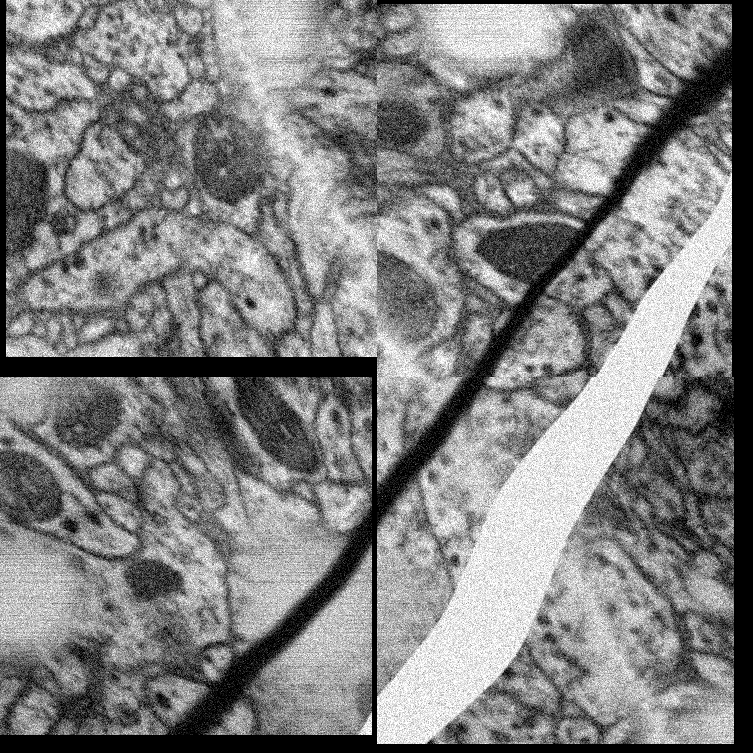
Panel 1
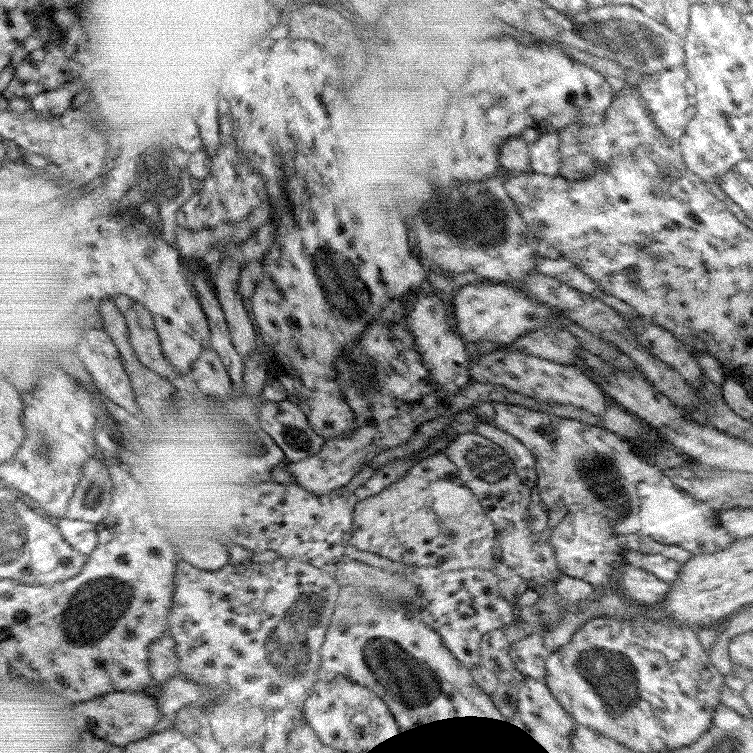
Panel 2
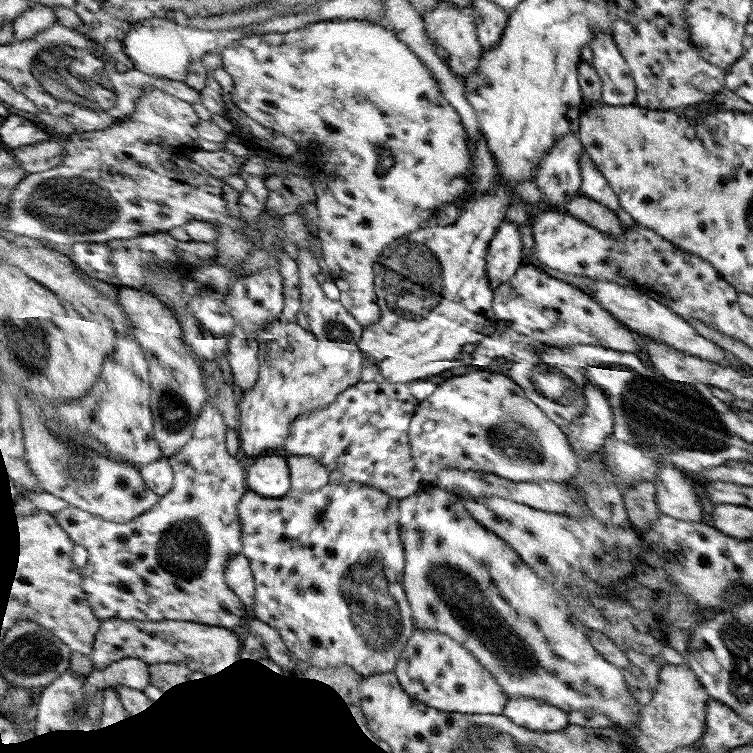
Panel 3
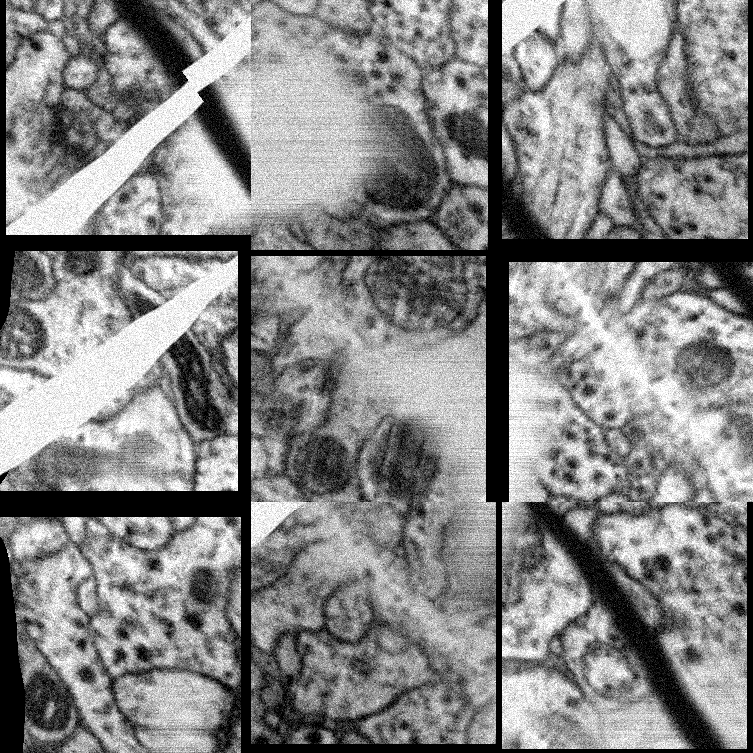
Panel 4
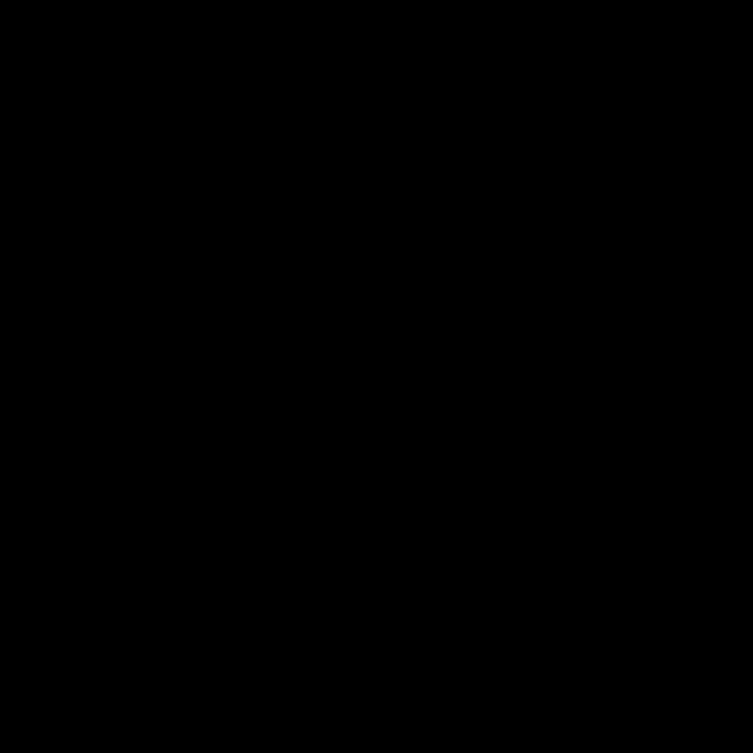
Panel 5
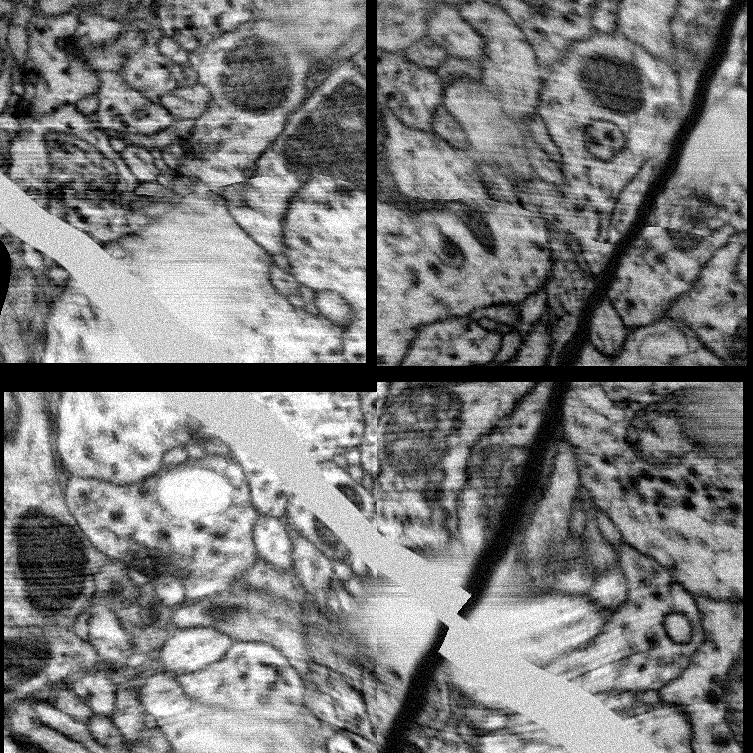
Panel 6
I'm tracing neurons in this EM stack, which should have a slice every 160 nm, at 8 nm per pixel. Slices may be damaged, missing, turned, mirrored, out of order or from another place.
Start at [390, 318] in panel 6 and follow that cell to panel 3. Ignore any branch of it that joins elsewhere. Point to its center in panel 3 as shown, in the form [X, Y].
[386, 156]

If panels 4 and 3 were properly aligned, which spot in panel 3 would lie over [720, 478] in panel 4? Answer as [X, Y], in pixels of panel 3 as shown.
[707, 690]

